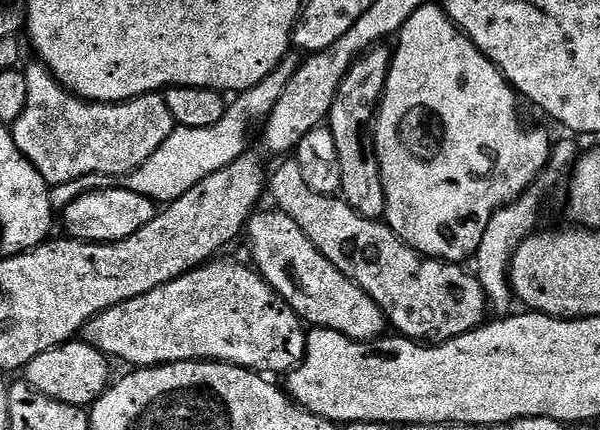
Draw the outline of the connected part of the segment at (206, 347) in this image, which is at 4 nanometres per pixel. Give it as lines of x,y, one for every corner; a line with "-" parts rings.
210,261
204,266
198,266
196,270
189,271
189,273
184,274
181,278
176,278
167,284
155,287
155,289
143,296
135,296
115,308
107,308
107,312
95,316
82,328
79,335
80,341
87,343
89,346
94,346
99,352
103,352
110,359
116,360
118,358
119,361
126,362
129,368
170,366
172,362
230,362
232,366
242,366
244,370
260,372
265,376
277,376
273,374
285,376
288,375
289,371
296,370
305,361
307,353
307,330
300,316
265,283
264,278
257,273
256,269
250,268
248,265
246,265
247,267
240,266
237,262
221,261

